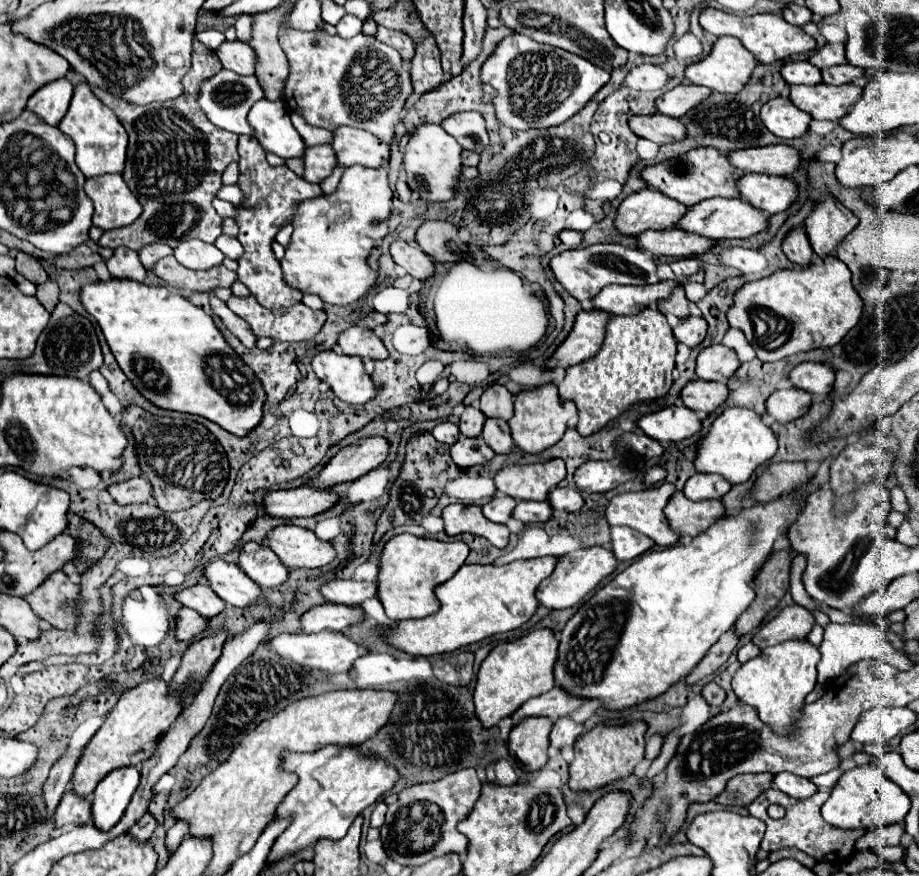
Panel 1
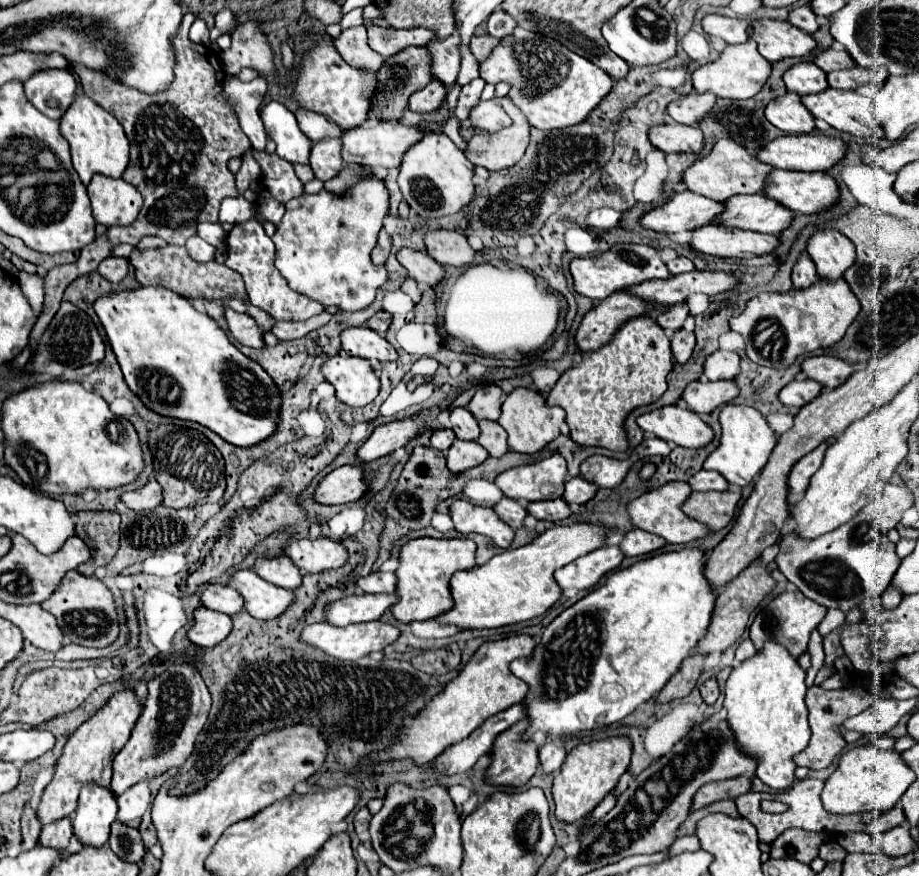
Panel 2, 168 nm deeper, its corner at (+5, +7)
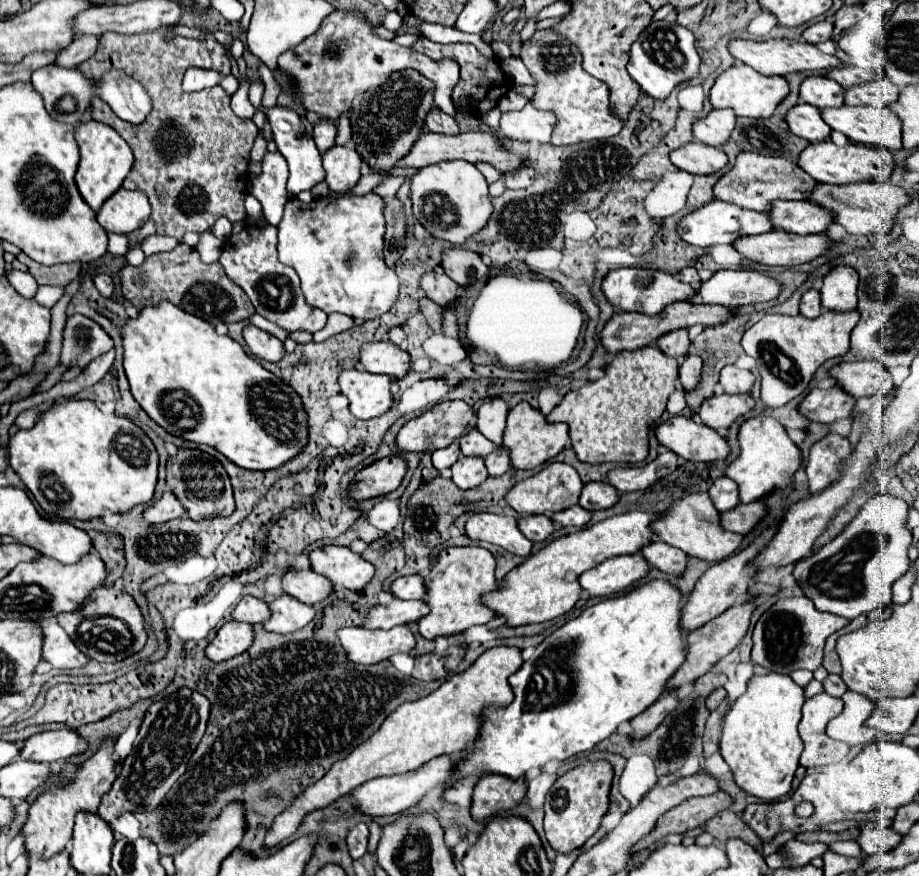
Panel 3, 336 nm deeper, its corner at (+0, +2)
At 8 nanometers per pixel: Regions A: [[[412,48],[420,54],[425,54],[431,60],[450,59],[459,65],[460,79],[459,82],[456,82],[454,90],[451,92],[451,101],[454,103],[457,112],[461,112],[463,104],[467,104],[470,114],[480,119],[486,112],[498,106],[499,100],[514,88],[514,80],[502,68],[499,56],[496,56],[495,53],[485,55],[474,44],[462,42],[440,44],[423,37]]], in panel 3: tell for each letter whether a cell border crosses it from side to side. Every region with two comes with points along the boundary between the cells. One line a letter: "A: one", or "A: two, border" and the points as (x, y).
A: one

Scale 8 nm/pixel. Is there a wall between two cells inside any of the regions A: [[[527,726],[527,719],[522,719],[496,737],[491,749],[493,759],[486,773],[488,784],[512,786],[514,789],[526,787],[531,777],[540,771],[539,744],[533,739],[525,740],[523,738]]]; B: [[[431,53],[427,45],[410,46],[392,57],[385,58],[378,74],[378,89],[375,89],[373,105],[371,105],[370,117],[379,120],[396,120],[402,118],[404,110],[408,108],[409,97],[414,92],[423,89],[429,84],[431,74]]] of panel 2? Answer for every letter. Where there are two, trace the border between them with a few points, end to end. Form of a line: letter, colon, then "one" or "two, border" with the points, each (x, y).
A: one
B: one

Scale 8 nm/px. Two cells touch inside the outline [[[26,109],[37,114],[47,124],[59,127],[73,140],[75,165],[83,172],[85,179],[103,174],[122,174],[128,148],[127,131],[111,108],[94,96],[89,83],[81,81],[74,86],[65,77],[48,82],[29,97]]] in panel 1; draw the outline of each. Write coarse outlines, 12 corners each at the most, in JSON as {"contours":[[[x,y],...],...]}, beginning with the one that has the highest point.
{"contours":[[[58,78],[35,91],[26,109],[58,127],[75,86]],[[89,83],[58,124],[85,179],[122,174],[127,131]]]}

